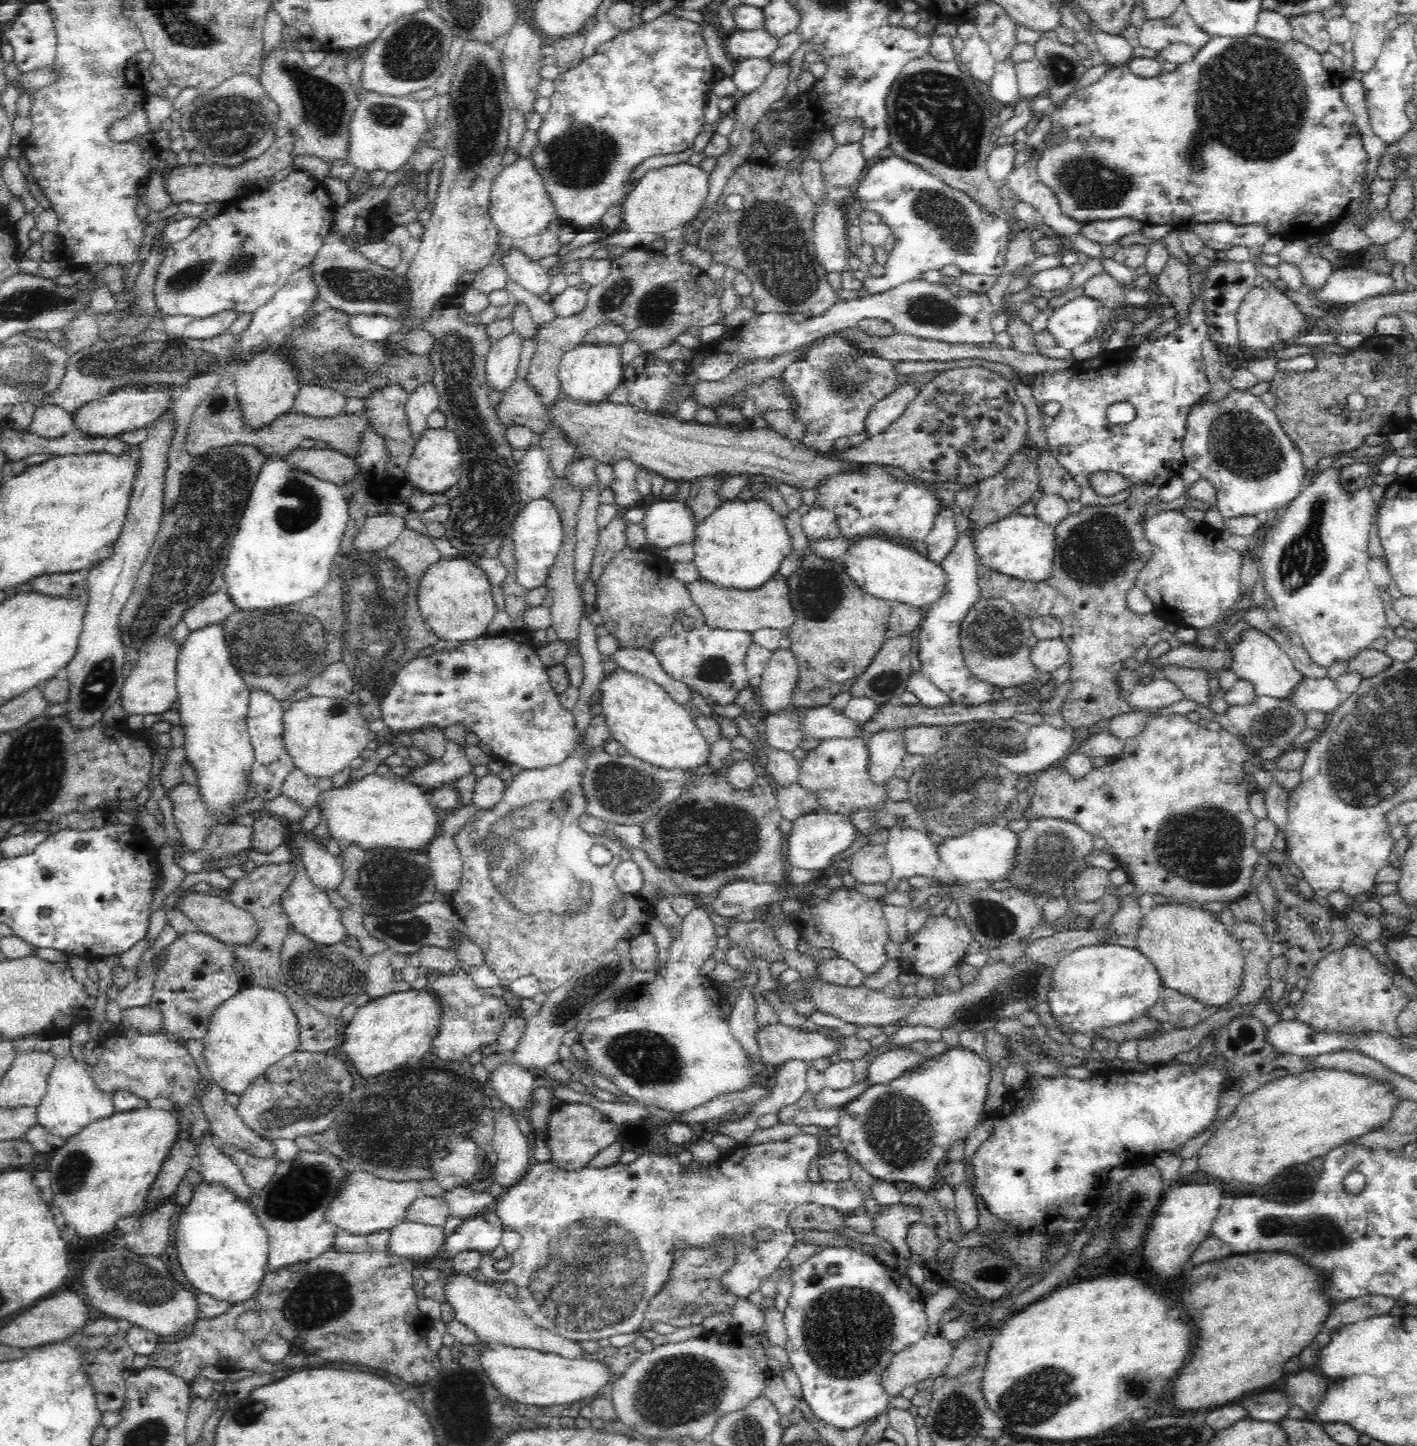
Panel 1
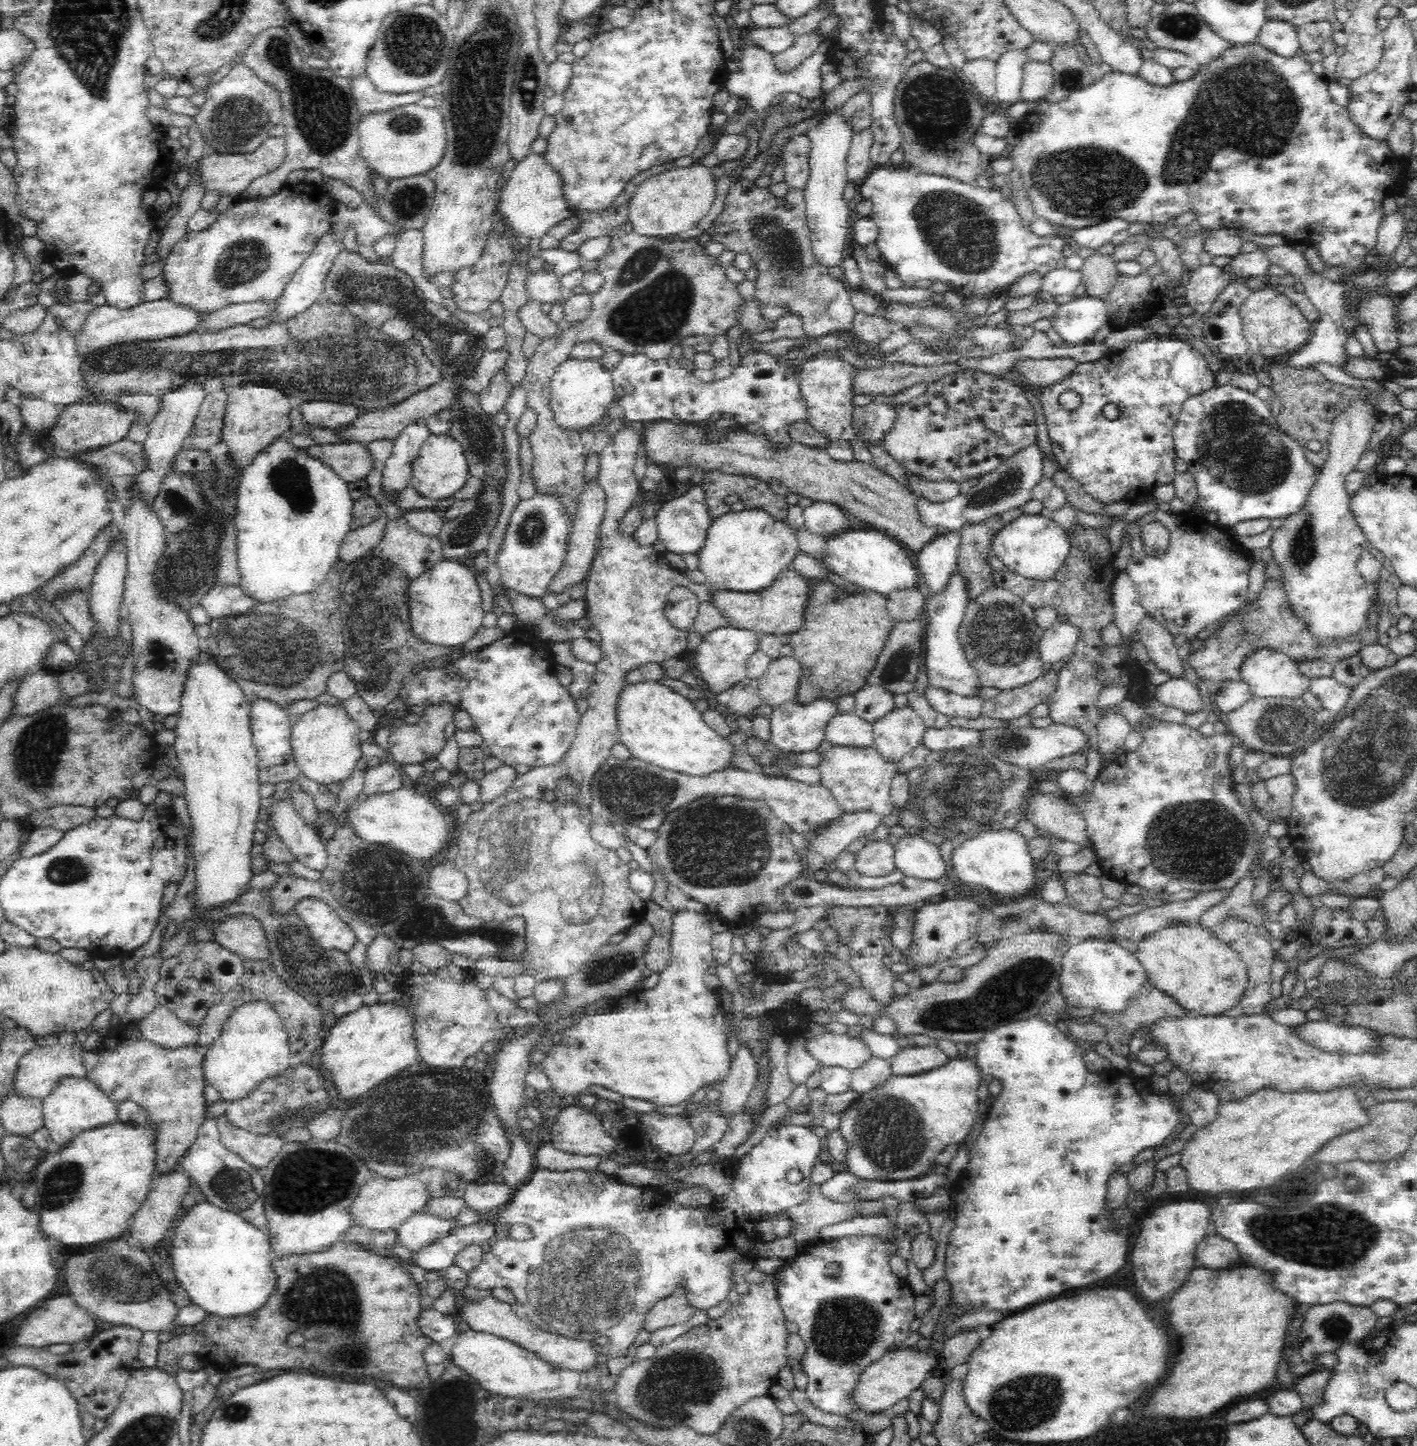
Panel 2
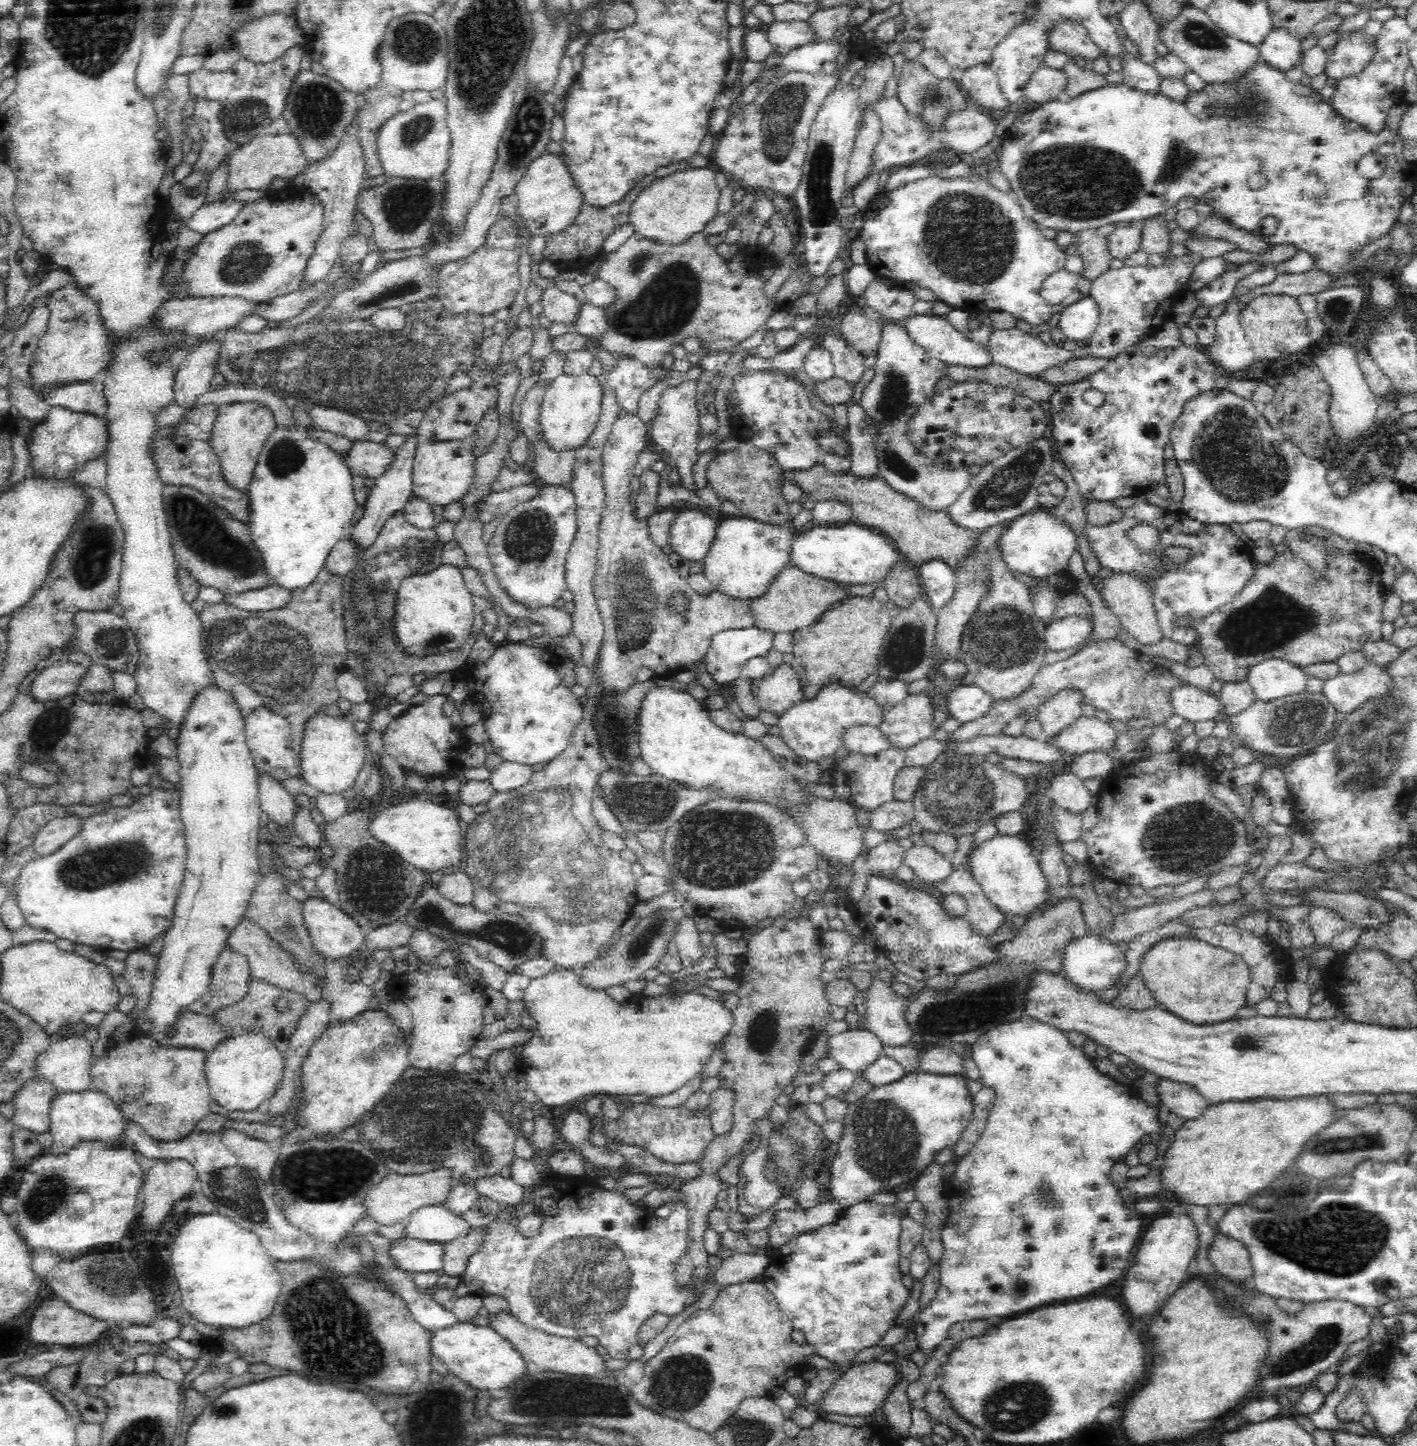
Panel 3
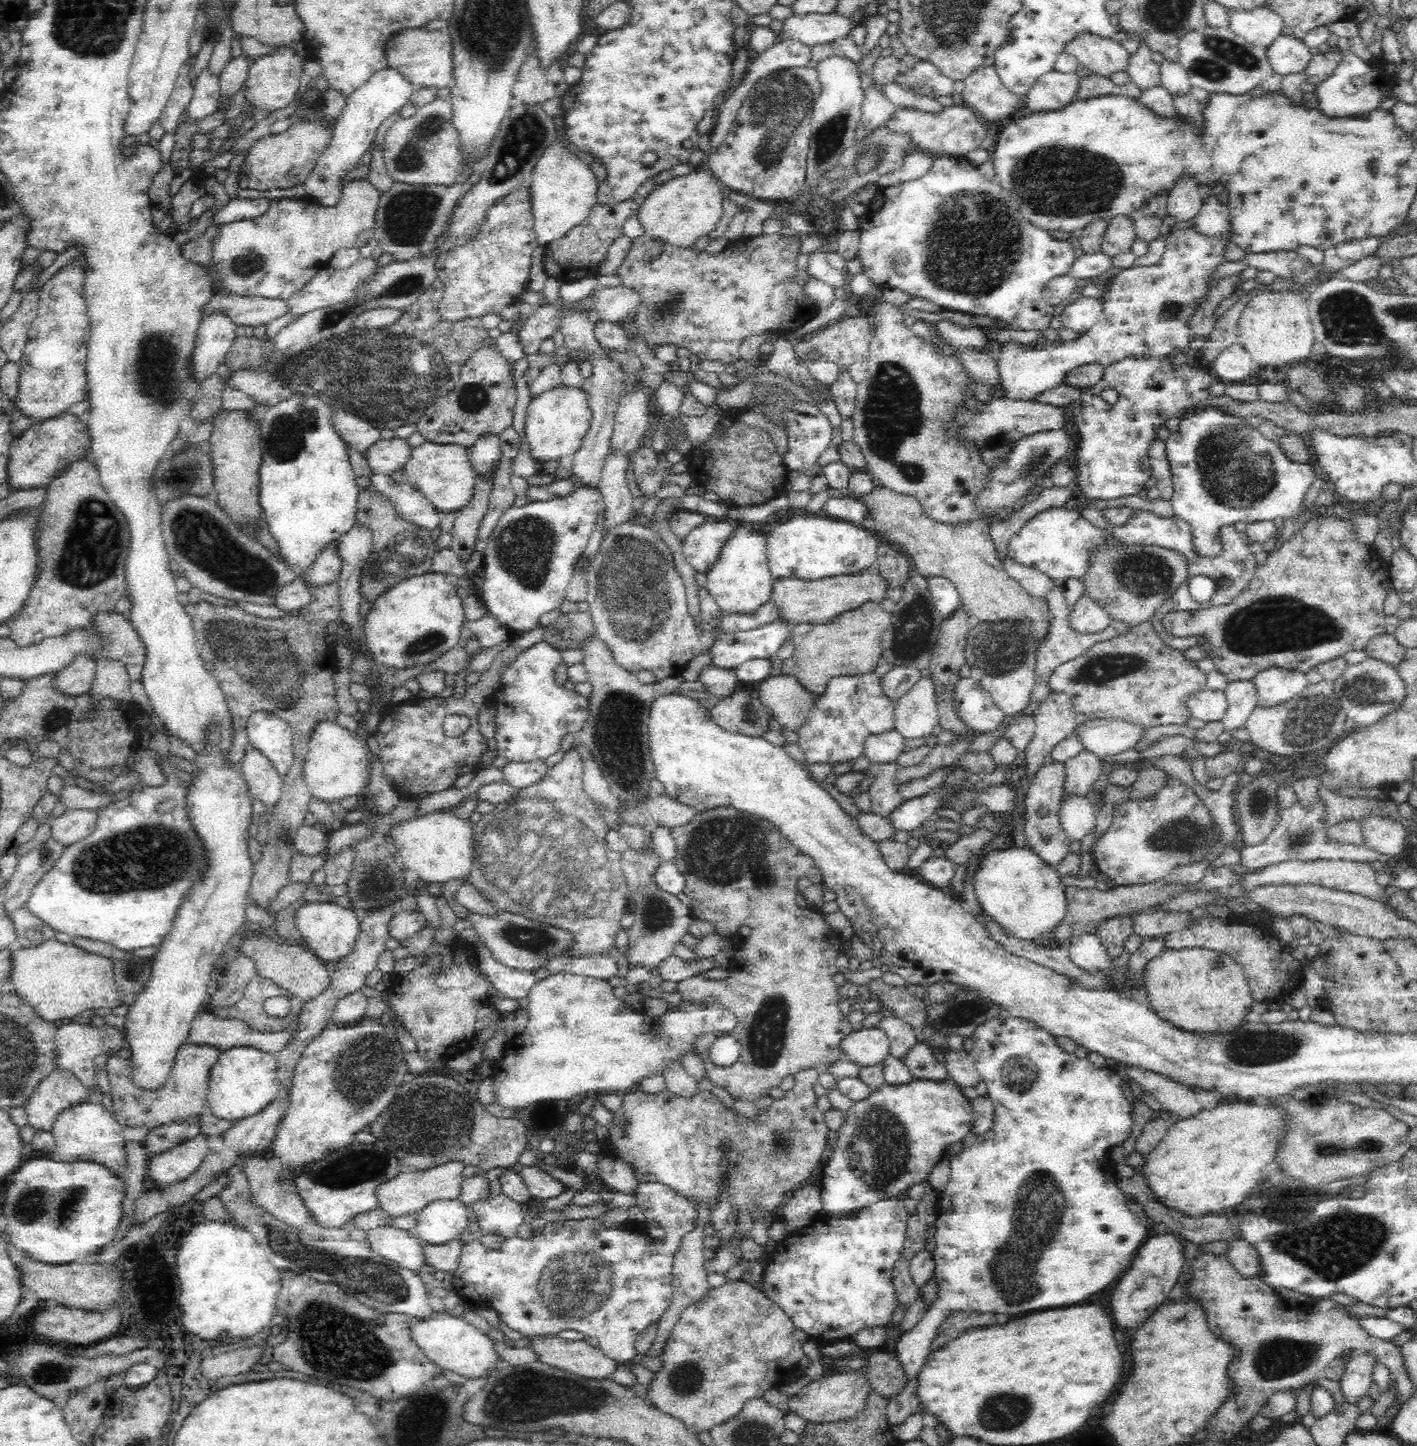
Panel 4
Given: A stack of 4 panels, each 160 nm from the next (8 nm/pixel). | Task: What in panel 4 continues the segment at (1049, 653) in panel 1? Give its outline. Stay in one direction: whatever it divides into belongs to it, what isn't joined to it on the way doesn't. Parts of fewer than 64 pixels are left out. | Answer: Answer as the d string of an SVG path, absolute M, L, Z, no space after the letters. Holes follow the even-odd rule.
M1084 592L1076 603L1071 608L1070 614L1070 626L1087 638L1090 634L1098 634L1098 632L1104 632L1112 618L1100 606L1096 605L1093 600L1089 599L1089 596Z

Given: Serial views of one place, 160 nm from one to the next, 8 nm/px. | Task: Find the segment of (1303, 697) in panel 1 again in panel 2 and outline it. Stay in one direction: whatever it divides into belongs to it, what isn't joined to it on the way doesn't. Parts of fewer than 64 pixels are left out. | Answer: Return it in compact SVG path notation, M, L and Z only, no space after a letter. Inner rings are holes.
M1333 677L1310 680L1309 691L1319 699L1323 709L1336 716L1352 697L1353 688L1338 682Z

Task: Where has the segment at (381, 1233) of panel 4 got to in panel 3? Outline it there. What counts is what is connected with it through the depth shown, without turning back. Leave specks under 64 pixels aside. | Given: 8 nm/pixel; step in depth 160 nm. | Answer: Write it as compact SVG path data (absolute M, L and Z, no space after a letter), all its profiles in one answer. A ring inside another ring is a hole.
M402 1236L390 1239L388 1254L396 1266L408 1272L436 1272L442 1268L443 1245Z

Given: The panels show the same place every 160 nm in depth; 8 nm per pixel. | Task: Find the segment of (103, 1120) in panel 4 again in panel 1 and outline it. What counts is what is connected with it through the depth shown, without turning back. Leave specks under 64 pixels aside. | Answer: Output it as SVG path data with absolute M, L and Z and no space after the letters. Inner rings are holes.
M69 1055L57 1058L54 1062L54 1068L48 1078L47 1092L36 1110L38 1124L52 1136L66 1140L78 1134L90 1123L108 1118L115 1113L112 1095L98 1089L89 1076L89 1069L82 1063L72 1060Z

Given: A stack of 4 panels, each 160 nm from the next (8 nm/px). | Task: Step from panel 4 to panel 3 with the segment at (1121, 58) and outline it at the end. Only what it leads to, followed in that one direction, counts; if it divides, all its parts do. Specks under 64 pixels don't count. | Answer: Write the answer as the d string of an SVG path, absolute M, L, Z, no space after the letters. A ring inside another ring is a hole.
M1074 21L1062 22L1050 32L1050 48L1071 57L1080 56L1090 62L1104 56L1102 49L1094 44L1088 31Z

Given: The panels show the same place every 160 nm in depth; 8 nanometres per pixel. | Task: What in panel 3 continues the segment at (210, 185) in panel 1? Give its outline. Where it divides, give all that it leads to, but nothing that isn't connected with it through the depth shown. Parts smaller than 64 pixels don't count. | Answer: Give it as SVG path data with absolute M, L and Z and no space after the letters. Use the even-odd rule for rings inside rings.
M290 132L277 135L260 135L251 138L237 149L230 151L228 158L227 188L232 191L268 191L274 180L292 180L307 171L309 158L302 151L302 141Z

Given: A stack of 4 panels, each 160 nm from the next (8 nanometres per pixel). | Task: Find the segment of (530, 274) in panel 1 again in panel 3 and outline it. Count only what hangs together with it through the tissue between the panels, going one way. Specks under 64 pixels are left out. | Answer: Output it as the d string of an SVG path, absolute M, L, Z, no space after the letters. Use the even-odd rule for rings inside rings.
M548 285L543 288L540 300L548 320L563 324L570 332L576 332L576 320L580 316L582 304L574 296L562 291L556 285Z

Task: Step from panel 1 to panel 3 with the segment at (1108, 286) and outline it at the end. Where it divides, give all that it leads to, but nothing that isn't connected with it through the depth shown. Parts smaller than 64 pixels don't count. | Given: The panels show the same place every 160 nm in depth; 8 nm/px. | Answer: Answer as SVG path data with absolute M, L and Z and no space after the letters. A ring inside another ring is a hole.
M1092 234L1086 242L1076 243L1076 252L1083 259L1084 271L1081 277L1092 281L1100 274L1110 270L1112 256L1109 252L1107 237L1102 234Z

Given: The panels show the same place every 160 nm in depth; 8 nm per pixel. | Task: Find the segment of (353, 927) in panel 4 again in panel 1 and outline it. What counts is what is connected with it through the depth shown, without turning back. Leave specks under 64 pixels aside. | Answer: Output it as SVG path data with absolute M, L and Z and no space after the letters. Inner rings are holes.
M294 857L294 866L296 868L296 878L294 882L282 893L282 907L288 915L290 926L293 926L298 932L305 934L306 937L313 940L315 944L332 946L336 943L342 943L346 938L347 930L342 924L341 913L328 899L325 891L322 891L309 879L299 858Z

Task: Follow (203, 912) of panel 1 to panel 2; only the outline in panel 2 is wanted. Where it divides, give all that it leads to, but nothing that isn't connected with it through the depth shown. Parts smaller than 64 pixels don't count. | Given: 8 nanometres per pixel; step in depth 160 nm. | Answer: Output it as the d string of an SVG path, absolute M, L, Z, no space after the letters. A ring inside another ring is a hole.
M248 914L228 916L218 922L214 942L240 956L244 961L270 962L271 951L259 920Z

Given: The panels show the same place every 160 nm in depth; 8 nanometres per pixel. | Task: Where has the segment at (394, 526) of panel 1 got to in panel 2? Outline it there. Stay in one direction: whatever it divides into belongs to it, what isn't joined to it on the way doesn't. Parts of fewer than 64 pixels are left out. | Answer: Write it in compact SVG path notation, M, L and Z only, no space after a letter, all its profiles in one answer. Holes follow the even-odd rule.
M380 516L370 524L346 534L340 543L337 560L351 566L356 560L364 557L369 550L374 549L378 544L387 520L387 517Z

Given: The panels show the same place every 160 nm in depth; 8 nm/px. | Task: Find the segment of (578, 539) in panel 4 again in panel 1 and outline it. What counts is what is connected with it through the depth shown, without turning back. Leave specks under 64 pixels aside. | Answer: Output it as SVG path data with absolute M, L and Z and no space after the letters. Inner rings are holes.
M545 497L529 499L512 520L510 532L516 557L514 576L516 576L518 586L529 593L530 590L546 584L546 578L548 578L550 570L554 566L554 560L558 556L558 550L562 546L563 528L559 512Z

